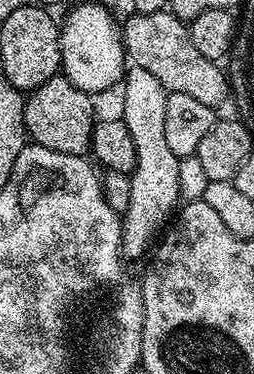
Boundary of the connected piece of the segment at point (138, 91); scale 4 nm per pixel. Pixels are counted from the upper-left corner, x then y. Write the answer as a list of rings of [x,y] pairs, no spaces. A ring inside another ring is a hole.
[[[132,65],[125,72],[122,78],[123,89],[122,119],[126,123],[126,131],[130,131],[130,139],[134,139],[136,152],[136,166],[130,175],[132,178],[130,207],[126,207],[126,211],[122,214],[120,227],[120,247],[123,256],[130,259],[130,257],[140,257],[144,252],[147,254],[153,248],[158,234],[169,224],[174,210],[181,204],[178,187],[180,158],[176,157],[174,151],[170,151],[170,146],[166,144],[168,90],[162,87],[162,83],[158,83],[158,79],[154,79],[154,75],[150,75],[150,71],[137,65]]]

